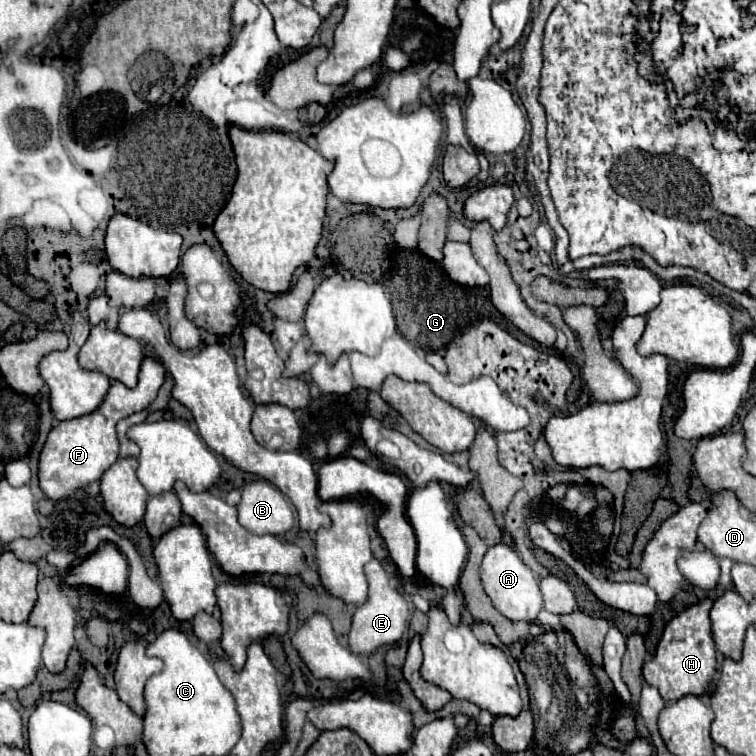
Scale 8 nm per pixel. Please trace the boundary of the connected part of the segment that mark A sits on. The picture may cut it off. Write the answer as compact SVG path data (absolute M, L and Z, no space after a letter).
M507 544L489 546L489 550L483 558L483 564L481 564L481 582L483 582L487 596L495 604L495 608L509 620L535 622L539 610L543 608L541 590L539 590L539 584L531 572L531 568L525 566L523 560L519 558L517 550Z

